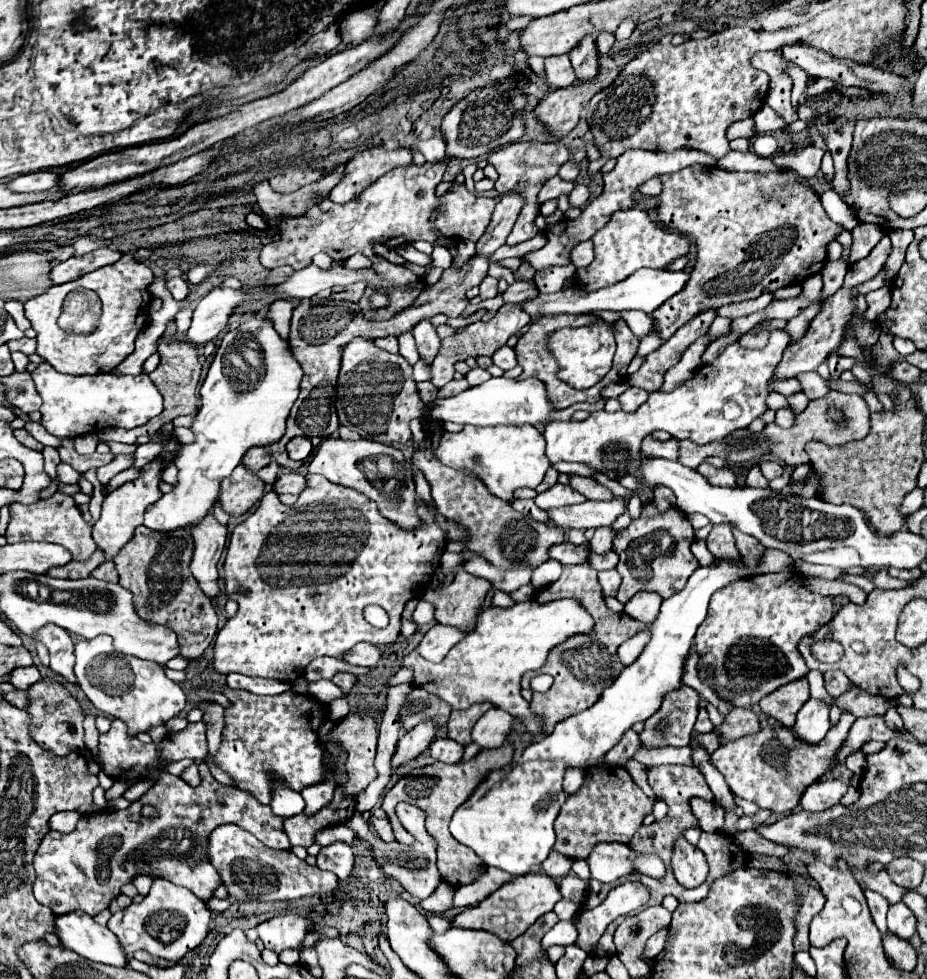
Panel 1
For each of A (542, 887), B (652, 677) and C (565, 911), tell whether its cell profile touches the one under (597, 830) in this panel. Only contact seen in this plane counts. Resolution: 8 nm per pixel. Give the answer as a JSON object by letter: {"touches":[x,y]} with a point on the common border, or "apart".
{"A":"apart","B":{"touches":[556,819]},"C":"apart"}

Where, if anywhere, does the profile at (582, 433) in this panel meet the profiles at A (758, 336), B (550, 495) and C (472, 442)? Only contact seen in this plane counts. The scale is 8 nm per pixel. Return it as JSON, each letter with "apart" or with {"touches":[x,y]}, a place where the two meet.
{"A":{"touches":[755,348]},"B":"apart","C":{"touches":[545,449]}}

